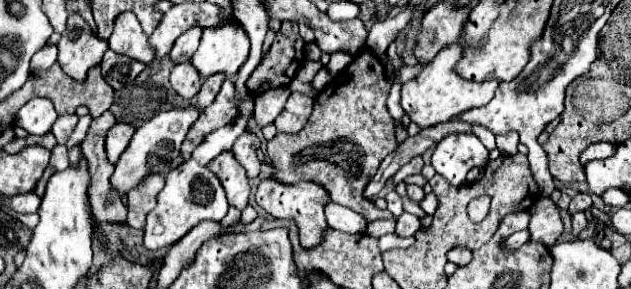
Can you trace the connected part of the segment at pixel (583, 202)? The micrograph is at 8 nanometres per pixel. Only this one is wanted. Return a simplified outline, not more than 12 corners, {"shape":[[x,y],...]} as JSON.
{"shape":[[579,192],[567,212],[577,214],[591,208],[591,196]]}

